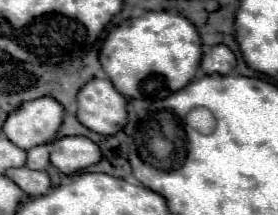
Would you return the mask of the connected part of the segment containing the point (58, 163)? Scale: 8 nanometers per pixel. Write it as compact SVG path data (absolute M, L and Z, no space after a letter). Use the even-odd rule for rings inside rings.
M67 136L49 144L51 164L63 174L75 174L101 160L99 146L85 136Z

